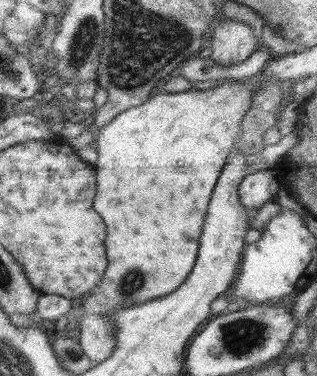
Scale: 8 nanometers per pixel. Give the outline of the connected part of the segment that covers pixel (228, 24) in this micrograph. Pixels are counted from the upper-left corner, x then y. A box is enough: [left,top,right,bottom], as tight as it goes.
[211,18,260,66]

